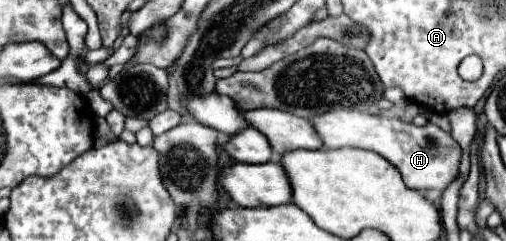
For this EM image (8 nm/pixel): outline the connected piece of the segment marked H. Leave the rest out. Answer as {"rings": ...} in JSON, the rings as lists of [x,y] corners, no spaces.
{"rings":[[[336,109],[312,119],[316,133],[320,135],[326,149],[338,147],[360,147],[382,155],[386,161],[396,165],[400,175],[404,177],[406,187],[410,189],[438,189],[444,191],[456,177],[458,165],[462,157],[460,145],[450,137],[450,133],[440,127],[428,123],[424,127],[416,127],[412,123],[404,123],[400,119],[392,119],[386,115],[370,115],[350,109]]]}

